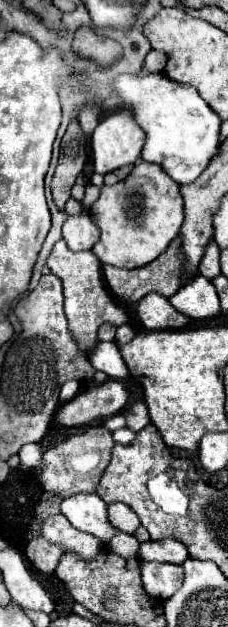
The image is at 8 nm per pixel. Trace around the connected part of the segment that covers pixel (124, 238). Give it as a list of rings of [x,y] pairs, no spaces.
[[[137,159],[127,179],[101,187],[101,197],[89,209],[89,215],[101,229],[101,239],[91,249],[99,261],[121,269],[137,269],[155,261],[179,235],[183,225],[183,201],[179,185],[161,167]]]

